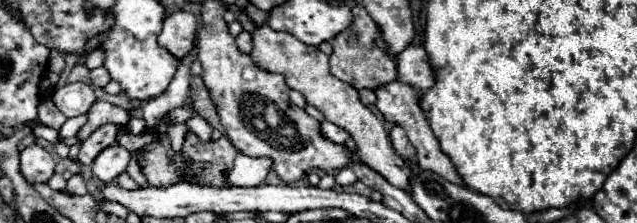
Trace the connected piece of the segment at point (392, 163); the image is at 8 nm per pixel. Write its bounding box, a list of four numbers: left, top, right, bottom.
[251,23,411,191]

